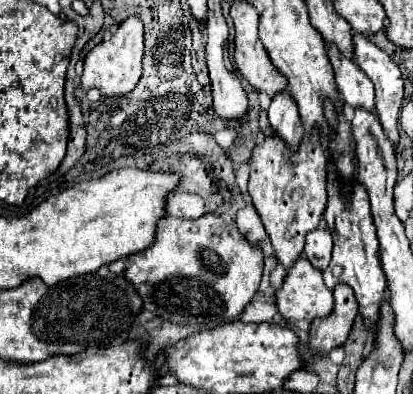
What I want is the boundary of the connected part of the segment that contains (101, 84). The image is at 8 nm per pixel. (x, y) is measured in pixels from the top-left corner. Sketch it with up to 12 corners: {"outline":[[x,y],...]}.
{"outline":[[136,16],[84,60],[80,88],[130,94],[142,76],[144,26]]}

